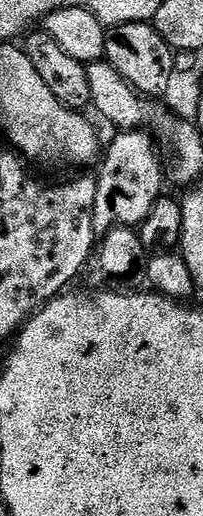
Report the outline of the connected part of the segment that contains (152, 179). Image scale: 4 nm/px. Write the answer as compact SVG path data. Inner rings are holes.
M130 130L118 135L106 150L104 147L103 157L100 159L101 171L96 171L95 174L97 187L95 204L91 211L91 225L101 236L114 230L116 226L139 227L163 194L163 162L154 139L141 130Z

